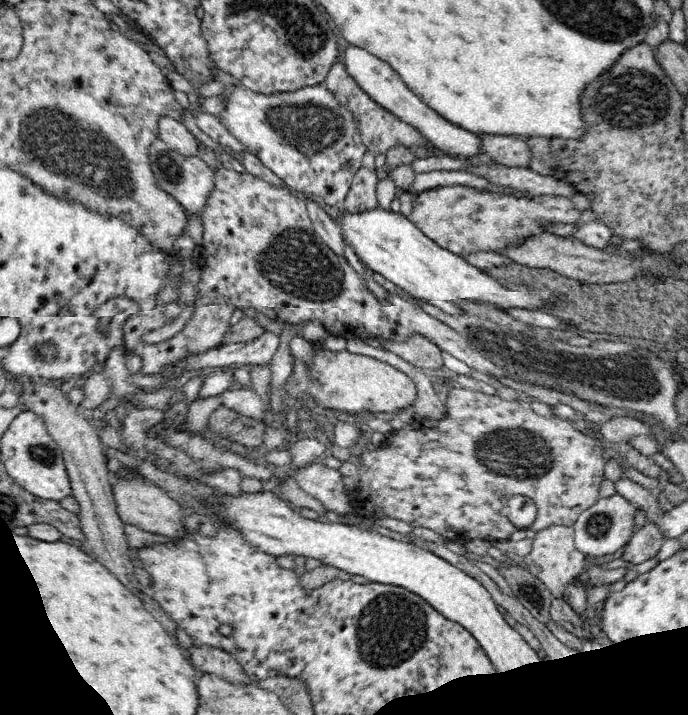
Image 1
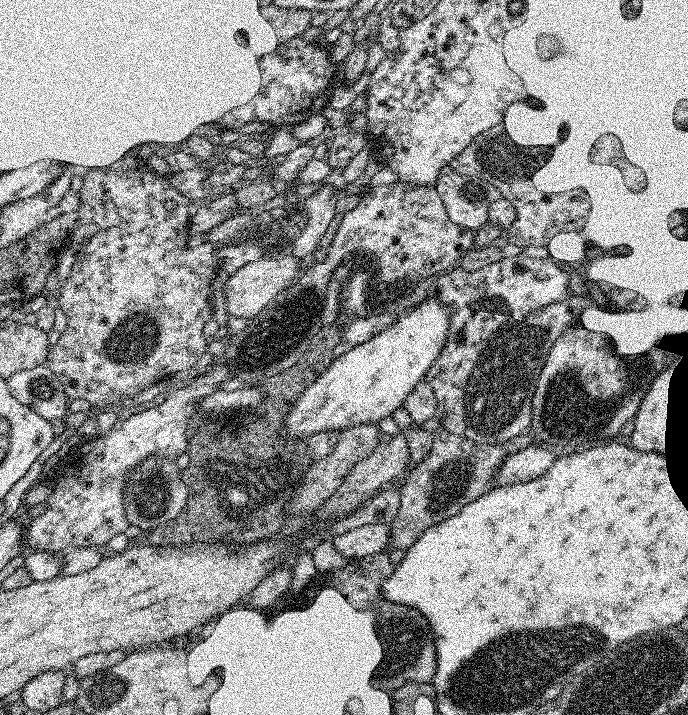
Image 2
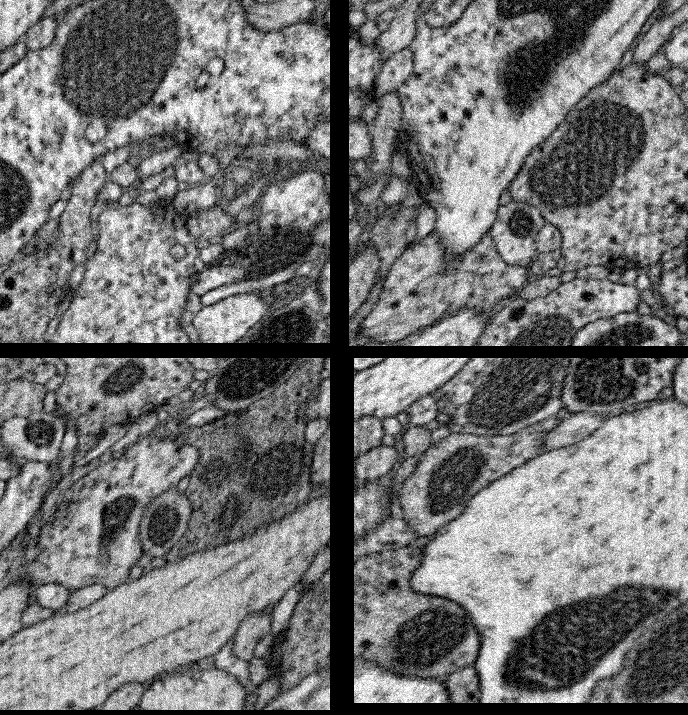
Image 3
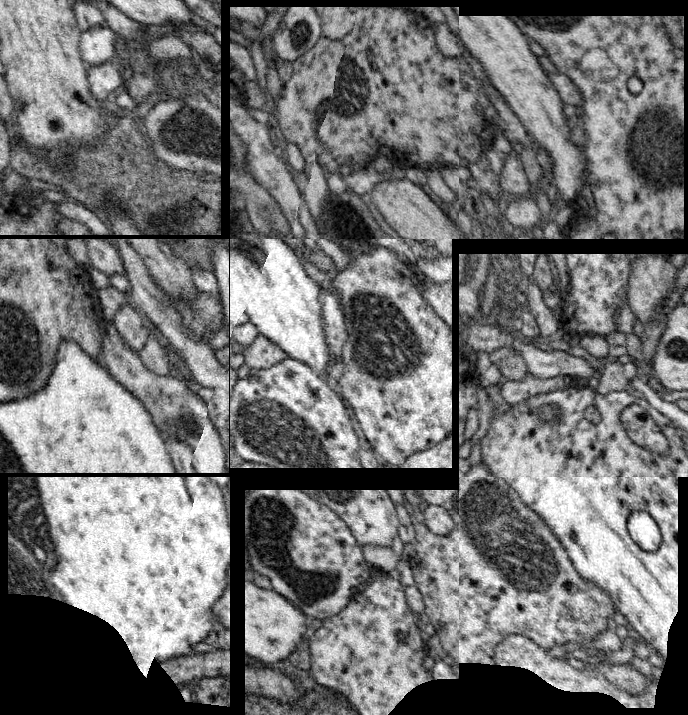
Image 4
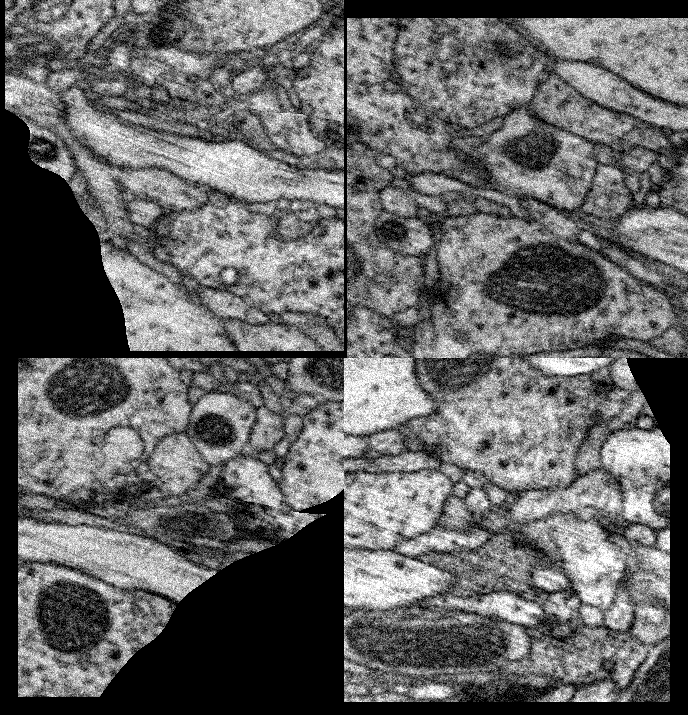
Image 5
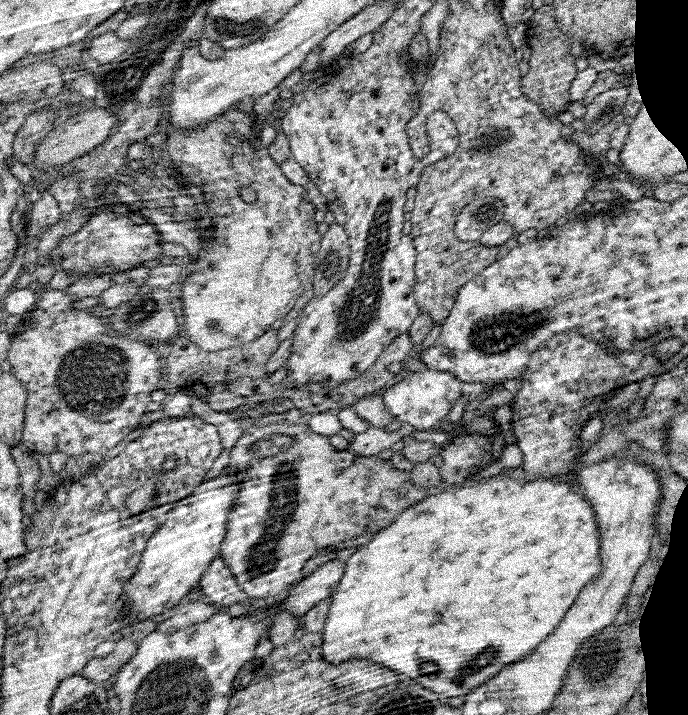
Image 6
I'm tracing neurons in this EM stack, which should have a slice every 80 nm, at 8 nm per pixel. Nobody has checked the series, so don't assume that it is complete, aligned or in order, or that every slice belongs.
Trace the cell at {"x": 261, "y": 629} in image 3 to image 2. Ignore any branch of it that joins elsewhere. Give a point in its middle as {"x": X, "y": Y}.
{"x": 268, "y": 590}

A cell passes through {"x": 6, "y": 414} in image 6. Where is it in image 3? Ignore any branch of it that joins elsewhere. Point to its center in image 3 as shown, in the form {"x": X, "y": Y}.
{"x": 0, "y": 401}

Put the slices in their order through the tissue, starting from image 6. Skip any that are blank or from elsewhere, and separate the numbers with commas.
6, 5, 1, 4, 2, 3

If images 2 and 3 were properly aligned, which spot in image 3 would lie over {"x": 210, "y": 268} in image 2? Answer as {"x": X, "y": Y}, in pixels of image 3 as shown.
{"x": 187, "y": 302}

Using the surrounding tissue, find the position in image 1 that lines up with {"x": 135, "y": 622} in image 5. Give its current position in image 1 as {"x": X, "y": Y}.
{"x": 441, "y": 644}

